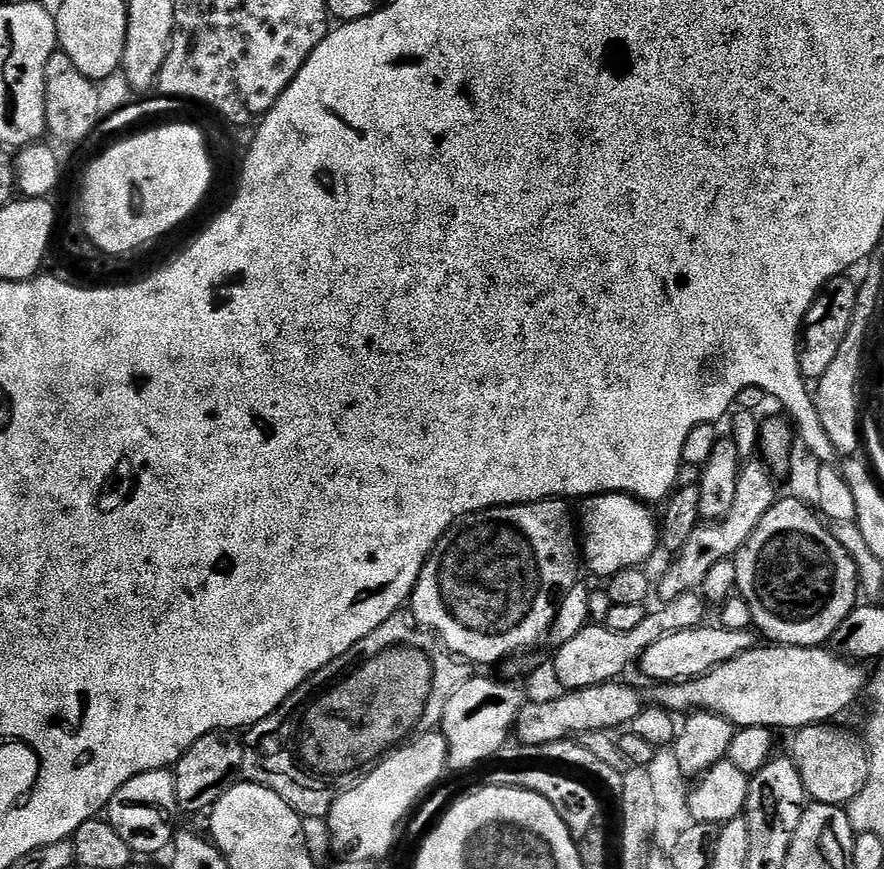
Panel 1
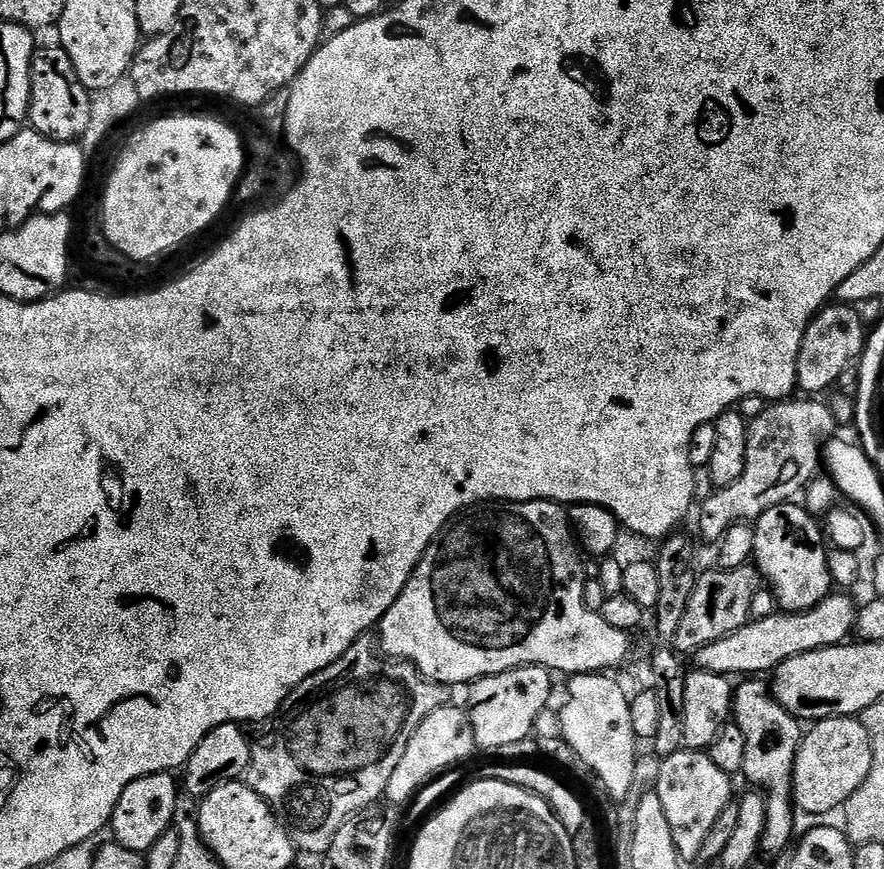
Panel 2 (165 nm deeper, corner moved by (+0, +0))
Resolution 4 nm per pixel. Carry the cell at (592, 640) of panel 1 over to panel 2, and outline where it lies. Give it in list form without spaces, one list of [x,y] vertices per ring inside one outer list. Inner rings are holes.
[[[746,563],[737,568],[715,571],[704,572],[694,586],[674,643],[681,653],[695,654],[702,646],[710,646],[710,642],[718,642],[718,638],[726,638],[726,634],[742,630],[742,626],[746,626],[753,619],[752,603],[760,592],[760,584],[762,588],[759,568]]]

